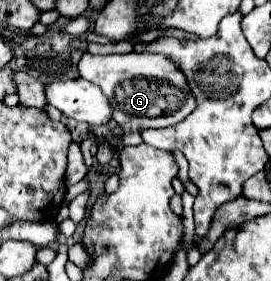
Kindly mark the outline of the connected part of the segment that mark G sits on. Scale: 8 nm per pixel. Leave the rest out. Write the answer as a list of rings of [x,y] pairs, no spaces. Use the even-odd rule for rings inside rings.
[[[128,52],[108,56],[84,54],[78,64],[78,70],[82,78],[98,84],[110,98],[114,120],[120,124],[124,132],[166,128],[184,120],[196,108],[196,96],[192,94],[184,72],[164,54],[154,52]]]

